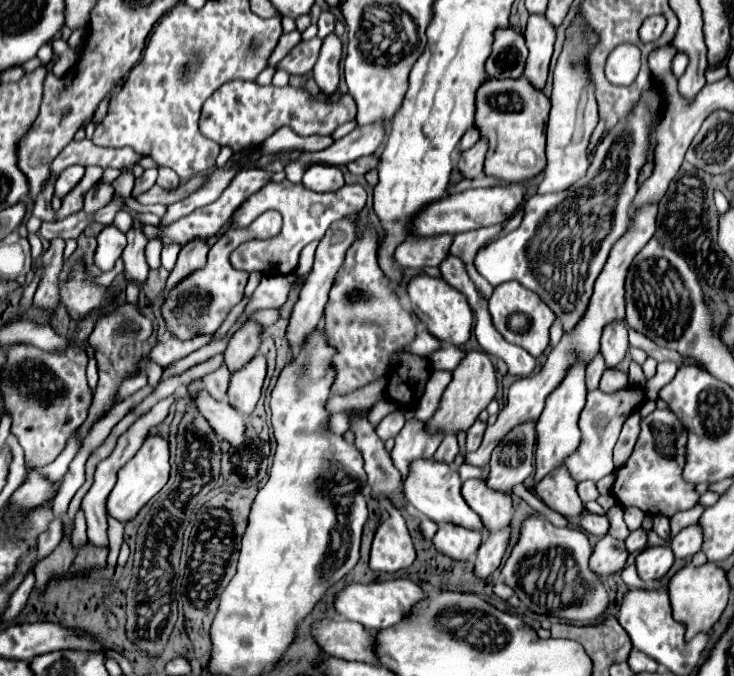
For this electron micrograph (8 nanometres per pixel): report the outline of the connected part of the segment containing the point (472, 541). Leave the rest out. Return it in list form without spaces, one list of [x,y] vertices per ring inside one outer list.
[[[440,524],[434,536],[434,546],[454,560],[468,560],[472,554],[476,554],[480,542],[482,542],[480,532],[460,528],[456,524]]]

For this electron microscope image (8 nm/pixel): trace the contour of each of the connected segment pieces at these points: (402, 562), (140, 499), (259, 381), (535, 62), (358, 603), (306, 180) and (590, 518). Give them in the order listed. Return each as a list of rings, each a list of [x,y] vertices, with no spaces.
[[[378,498],[378,501],[386,506],[390,518],[376,530],[370,550],[370,568],[380,572],[396,572],[408,568],[414,562],[416,552],[406,528],[406,520],[396,508],[392,508],[388,499]]]
[[[148,436],[144,440],[142,448],[136,452],[136,456],[130,458],[126,462],[126,466],[118,472],[118,482],[112,488],[108,502],[106,502],[108,512],[120,522],[132,520],[140,512],[140,508],[156,492],[162,490],[162,486],[168,482],[168,476],[170,476],[170,446],[168,446],[168,440],[164,440],[162,436]]]
[[[256,354],[244,368],[236,370],[230,378],[228,400],[242,414],[250,414],[260,398],[260,390],[266,378],[266,356]]]
[[[532,14],[528,18],[528,26],[526,26],[526,46],[528,46],[528,60],[526,60],[526,68],[524,68],[524,78],[536,88],[542,90],[548,78],[548,66],[550,66],[550,56],[552,56],[552,46],[554,46],[554,38],[556,32],[552,28],[552,24],[548,24],[544,20],[544,16],[540,14]]]
[[[388,580],[388,582],[370,582],[370,584],[352,582],[352,584],[346,584],[340,592],[336,592],[334,608],[344,618],[352,622],[360,622],[368,630],[370,628],[382,630],[382,628],[390,628],[392,624],[398,624],[400,620],[404,620],[404,616],[408,616],[410,606],[422,600],[424,596],[426,592],[410,580]]]
[[[312,164],[304,170],[302,176],[302,186],[314,192],[330,192],[330,190],[338,190],[342,188],[344,182],[344,174],[338,166],[330,166],[330,164]]]
[[[584,512],[580,516],[580,526],[582,530],[594,534],[594,536],[606,536],[608,534],[608,528],[610,528],[610,522],[608,522],[608,516],[602,514],[590,514],[590,512]]]

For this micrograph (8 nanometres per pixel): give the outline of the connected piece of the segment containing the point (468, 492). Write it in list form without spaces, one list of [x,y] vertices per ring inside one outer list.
[[[466,480],[462,484],[462,496],[466,504],[480,516],[488,532],[502,528],[512,520],[510,494],[488,488],[484,480]]]

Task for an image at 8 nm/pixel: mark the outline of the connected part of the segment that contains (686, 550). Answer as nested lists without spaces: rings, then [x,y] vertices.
[[[692,524],[682,528],[674,540],[670,542],[670,548],[674,552],[676,558],[686,558],[686,556],[694,556],[700,548],[702,548],[702,526],[700,524]]]

